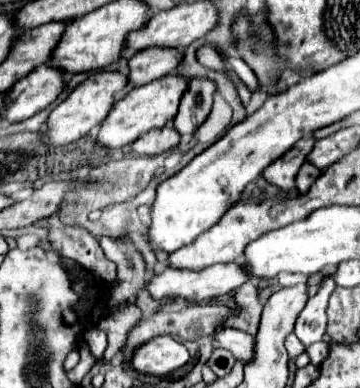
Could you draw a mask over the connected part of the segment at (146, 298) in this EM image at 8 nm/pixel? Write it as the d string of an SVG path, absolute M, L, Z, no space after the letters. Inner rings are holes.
M145 288L143 290L139 290L139 298L137 298L137 306L143 310L143 312L155 312L157 308L159 308L159 304L165 304L167 300L163 300L163 302L157 302L157 300L153 300L149 294L145 294Z

